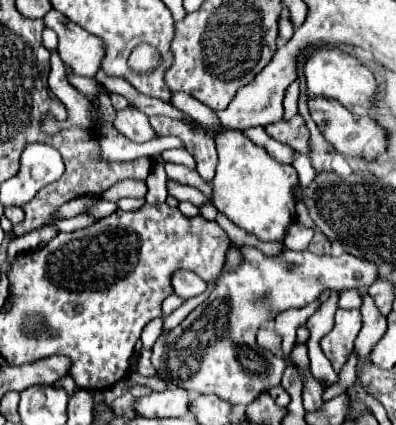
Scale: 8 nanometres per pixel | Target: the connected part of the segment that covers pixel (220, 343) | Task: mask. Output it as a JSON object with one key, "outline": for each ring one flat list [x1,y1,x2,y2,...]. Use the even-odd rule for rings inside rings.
{"outline":[[237,246,237,250,243,262,223,272,205,302,177,328,157,338,151,362,157,376,167,384,199,394,217,394,233,406,247,406,263,390,279,386,285,370,281,358,257,344,257,328,283,310,315,302,325,290,369,288,377,280,377,266,351,254,317,256,309,250,295,252,283,248,277,256,267,256,255,246]]}

